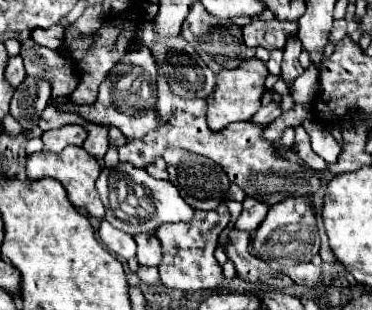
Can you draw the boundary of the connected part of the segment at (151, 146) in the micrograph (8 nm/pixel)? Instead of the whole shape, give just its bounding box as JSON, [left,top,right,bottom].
[119,75,319,205]

